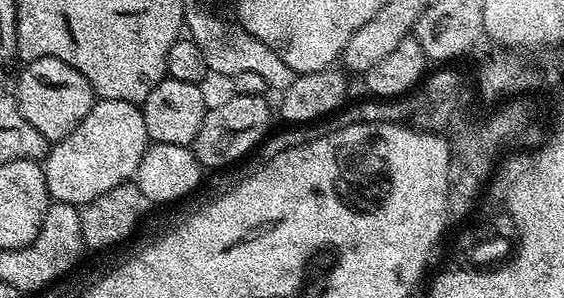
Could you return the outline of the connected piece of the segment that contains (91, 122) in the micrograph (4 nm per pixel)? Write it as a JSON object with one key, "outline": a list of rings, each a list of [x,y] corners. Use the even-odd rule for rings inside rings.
{"outline":[[[100,100],[71,136],[52,144],[45,158],[45,180],[52,198],[82,207],[126,186],[149,148],[143,110],[133,101]]]}

